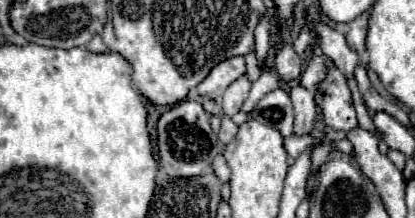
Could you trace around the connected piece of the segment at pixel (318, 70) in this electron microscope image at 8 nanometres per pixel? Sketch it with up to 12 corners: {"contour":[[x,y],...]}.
{"contour":[[313,55],[300,85],[315,94],[333,61]]}

